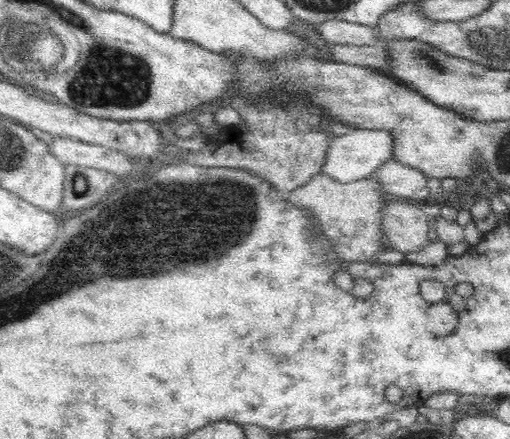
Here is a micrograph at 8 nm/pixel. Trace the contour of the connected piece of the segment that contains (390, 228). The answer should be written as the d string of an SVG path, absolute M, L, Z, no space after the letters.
M394 198L387 201L385 206L381 224L388 248L405 254L421 251L431 243L430 222L420 205Z

